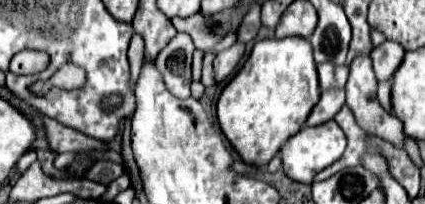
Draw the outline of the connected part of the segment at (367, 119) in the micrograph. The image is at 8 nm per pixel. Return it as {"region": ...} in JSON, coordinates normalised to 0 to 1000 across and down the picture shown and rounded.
{"region":[[[840,275],[840,294],[826,304],[826,363],[812,422],[812,461],[816,461],[816,520],[831,539],[840,608],[849,627],[859,627],[864,647],[887,657],[892,676],[901,676],[906,696],[925,706],[929,725],[953,735],[953,647],[948,647],[948,608],[944,588],[934,588],[925,559],[915,559],[911,539],[896,529],[892,490],[887,490],[887,392],[878,363],[878,324],[873,324],[873,275]]]}

